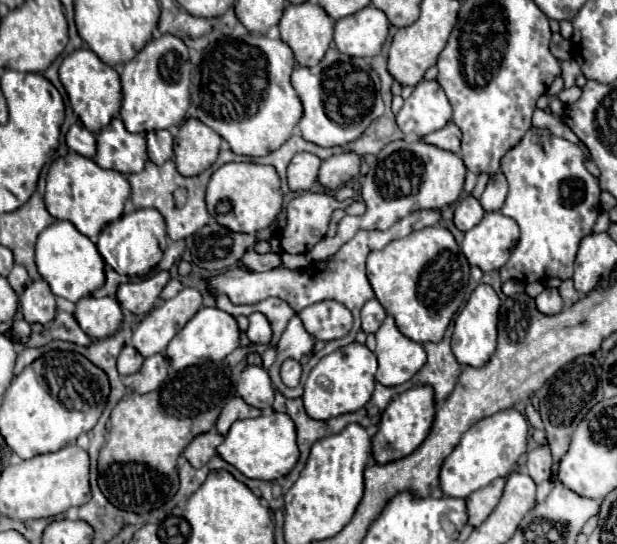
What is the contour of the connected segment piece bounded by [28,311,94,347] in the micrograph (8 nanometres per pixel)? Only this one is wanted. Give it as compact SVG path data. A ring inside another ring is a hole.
M60 311L54 319L54 323L50 323L40 335L34 333L34 339L30 339L28 347L40 347L40 345L46 345L54 339L60 339L60 341L70 341L70 343L76 343L80 347L90 347L94 343L92 337L88 337L76 323L76 319L70 315L70 313L64 313Z

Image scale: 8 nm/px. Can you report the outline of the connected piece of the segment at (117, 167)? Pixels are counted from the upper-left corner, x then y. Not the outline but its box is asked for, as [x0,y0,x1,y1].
[96,117,148,175]

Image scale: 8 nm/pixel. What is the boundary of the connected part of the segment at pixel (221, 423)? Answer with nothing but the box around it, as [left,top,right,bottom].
[216,397,260,435]

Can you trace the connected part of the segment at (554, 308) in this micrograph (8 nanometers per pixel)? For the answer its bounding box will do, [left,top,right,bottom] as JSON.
[536,289,564,315]

